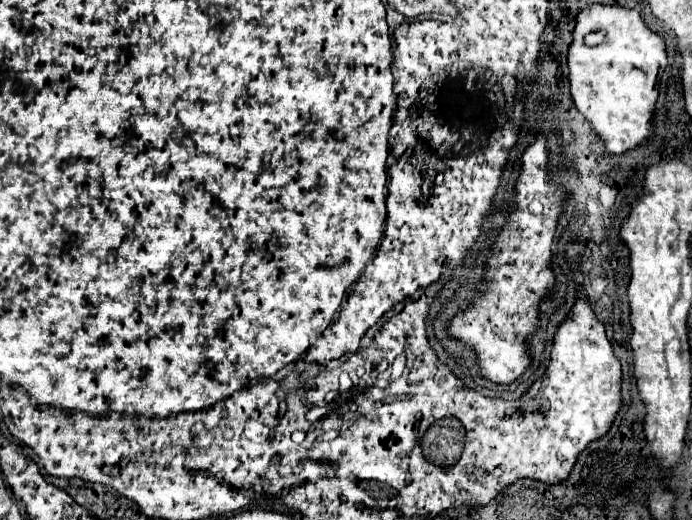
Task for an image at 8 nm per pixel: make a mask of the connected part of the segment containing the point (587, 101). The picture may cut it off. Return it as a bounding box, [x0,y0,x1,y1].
[568,5,666,155]

